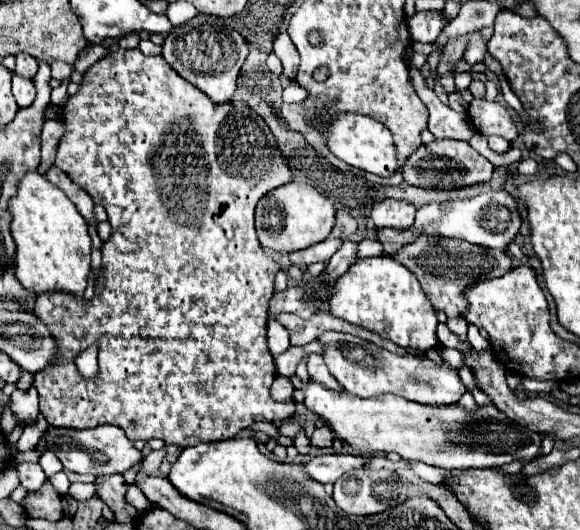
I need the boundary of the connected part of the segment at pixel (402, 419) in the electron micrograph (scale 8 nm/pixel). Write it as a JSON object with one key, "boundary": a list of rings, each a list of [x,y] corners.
{"boundary":[[[296,375],[290,379],[295,389],[306,392],[306,408],[318,414],[356,452],[398,452],[404,460],[420,460],[452,472],[464,468],[496,468],[512,460],[534,460],[540,450],[542,436],[514,424],[496,406],[476,406],[476,410],[466,410],[460,404],[426,406],[394,394],[358,398],[346,390],[328,390],[318,382],[304,384]]]}

